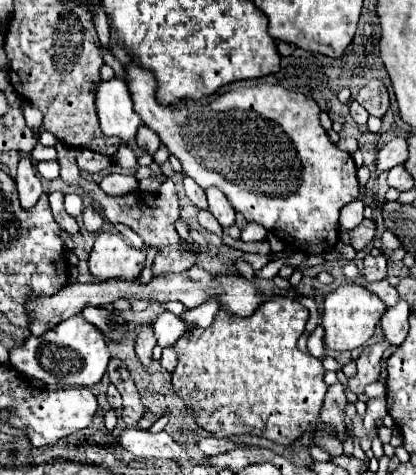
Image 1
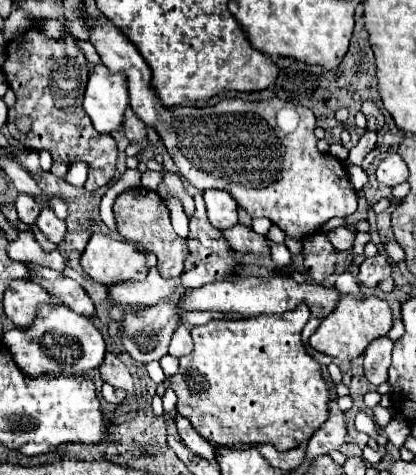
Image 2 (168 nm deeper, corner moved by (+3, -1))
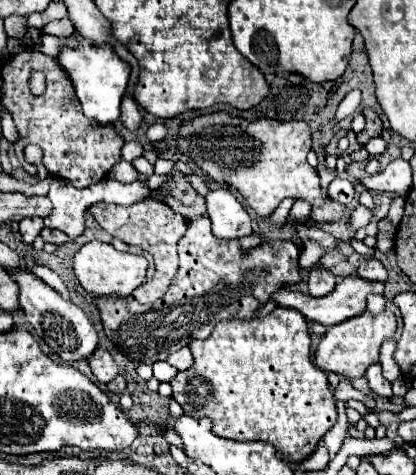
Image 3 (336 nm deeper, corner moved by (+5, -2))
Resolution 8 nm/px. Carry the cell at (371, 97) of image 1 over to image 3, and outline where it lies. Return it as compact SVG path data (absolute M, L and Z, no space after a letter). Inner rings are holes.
M364 110L362 114L366 116L366 128L356 134L356 140L360 146L364 146L370 138L376 138L382 134L382 120L378 118L378 114L374 110Z

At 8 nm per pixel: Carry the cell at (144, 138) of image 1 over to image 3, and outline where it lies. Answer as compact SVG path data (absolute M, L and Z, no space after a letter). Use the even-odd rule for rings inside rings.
M126 94L122 98L122 114L120 114L120 118L122 118L124 128L130 130L130 132L136 132L140 122L142 122L142 112L140 112L138 104L134 102L134 98L130 94Z

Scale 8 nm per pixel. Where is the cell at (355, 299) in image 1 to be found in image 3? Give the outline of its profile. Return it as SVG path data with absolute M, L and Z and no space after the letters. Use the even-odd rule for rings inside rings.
M384 310L376 316L370 312L364 312L342 324L330 326L326 334L320 338L314 362L324 372L334 372L346 378L360 378L366 374L366 368L370 364L378 362L378 350L382 342L388 338L394 338L394 334L396 334L396 316L390 310Z

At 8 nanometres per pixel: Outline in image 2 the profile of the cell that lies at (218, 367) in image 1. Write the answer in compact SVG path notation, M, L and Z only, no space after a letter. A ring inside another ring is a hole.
M300 305L292 311L286 311L282 315L260 315L260 317L250 317L250 319L238 319L238 321L230 321L230 319L212 319L206 325L194 327L192 329L192 339L194 339L194 351L186 357L180 357L180 371L172 377L172 389L178 397L176 403L176 411L186 417L192 427L212 445L216 447L224 447L224 445L234 445L234 443L272 443L278 451L288 451L294 449L302 443L306 443L314 431L328 419L328 389L326 383L320 375L320 365L306 353L302 341L300 341L300 333L304 329L304 325L310 319L310 311L306 305Z

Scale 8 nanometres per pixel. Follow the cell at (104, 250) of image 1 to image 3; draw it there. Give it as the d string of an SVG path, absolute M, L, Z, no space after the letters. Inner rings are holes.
M92 240L84 244L74 256L74 274L80 286L94 296L120 296L126 298L146 280L146 258L114 250L112 244Z

